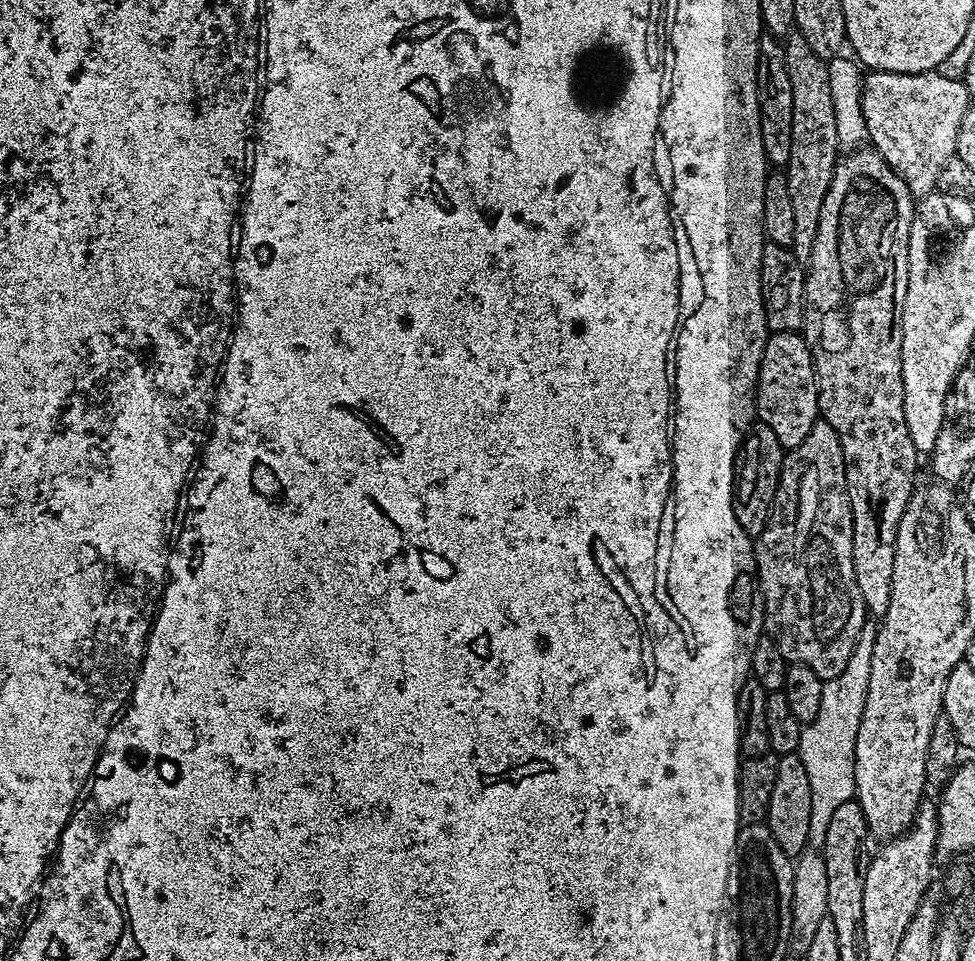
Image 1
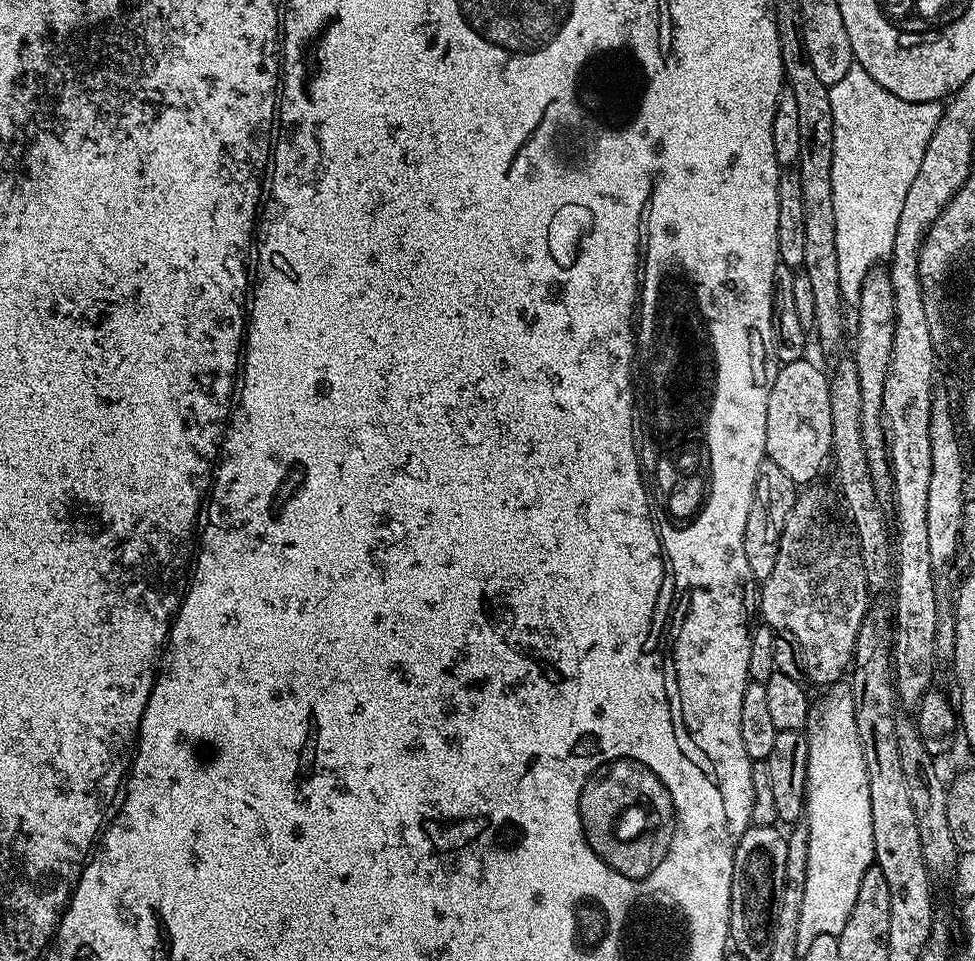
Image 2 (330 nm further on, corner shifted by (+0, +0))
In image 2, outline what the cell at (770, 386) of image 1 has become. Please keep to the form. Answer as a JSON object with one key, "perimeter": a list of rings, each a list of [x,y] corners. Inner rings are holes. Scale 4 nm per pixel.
{"perimeter":[[[805,358],[803,360],[795,360],[789,364],[780,364],[777,367],[772,377],[772,389],[770,390],[770,398],[766,402],[766,450],[765,457],[774,462],[774,466],[778,466],[797,484],[797,486],[808,486],[813,483],[812,480],[824,468],[824,460],[829,459],[832,451],[832,427],[830,426],[830,390],[828,389],[828,376],[816,364],[811,364],[811,359]]]}

